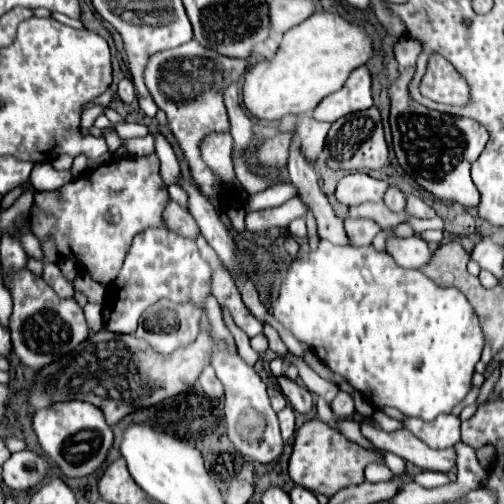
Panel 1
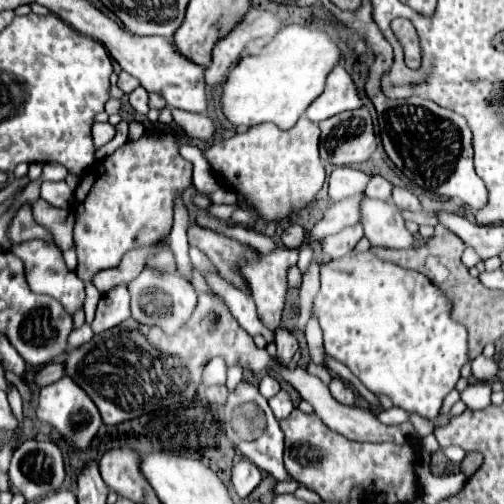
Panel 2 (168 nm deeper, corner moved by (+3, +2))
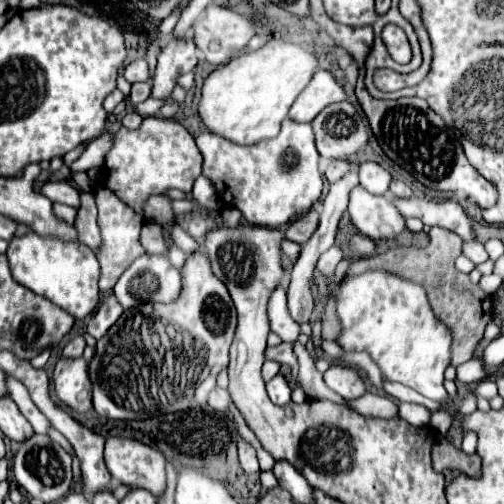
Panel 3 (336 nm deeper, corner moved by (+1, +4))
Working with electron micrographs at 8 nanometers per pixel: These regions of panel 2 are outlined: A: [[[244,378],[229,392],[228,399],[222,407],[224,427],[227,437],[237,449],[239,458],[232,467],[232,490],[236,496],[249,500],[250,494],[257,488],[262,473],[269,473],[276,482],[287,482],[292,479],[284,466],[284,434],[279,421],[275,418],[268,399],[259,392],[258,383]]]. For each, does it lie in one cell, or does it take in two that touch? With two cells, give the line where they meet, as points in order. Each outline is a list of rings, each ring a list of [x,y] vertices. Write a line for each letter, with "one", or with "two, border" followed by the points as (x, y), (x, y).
A: two, border (240, 457), (248, 458), (262, 472)

